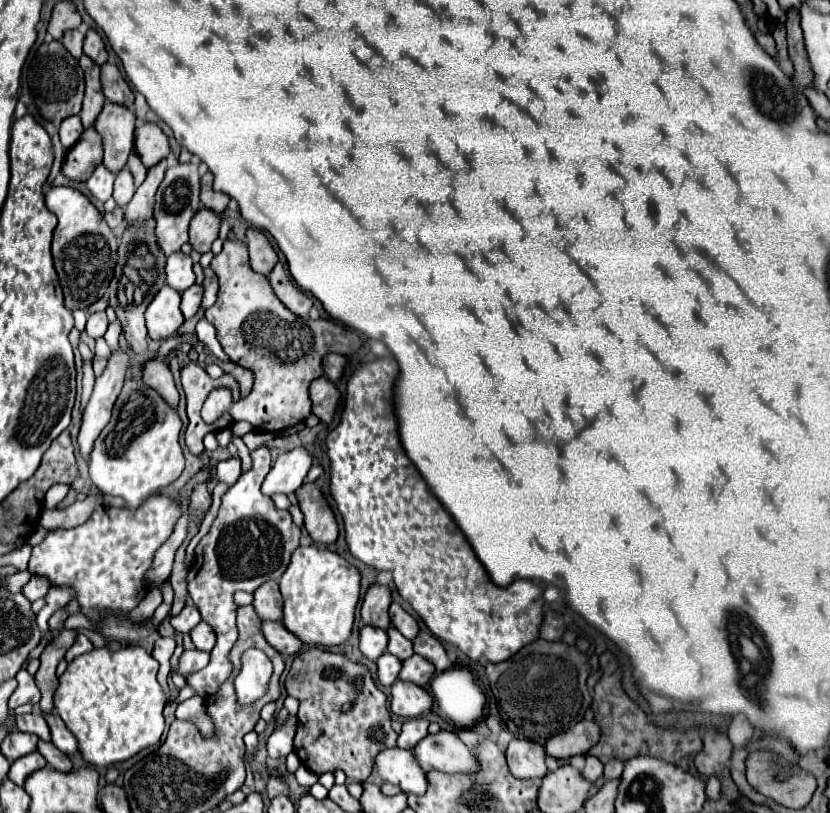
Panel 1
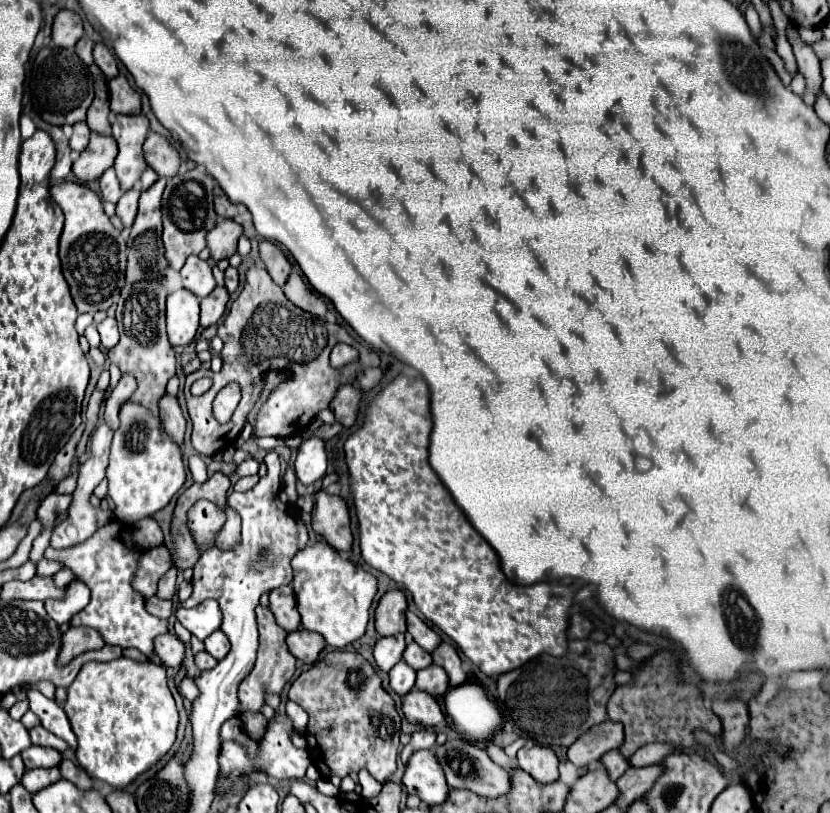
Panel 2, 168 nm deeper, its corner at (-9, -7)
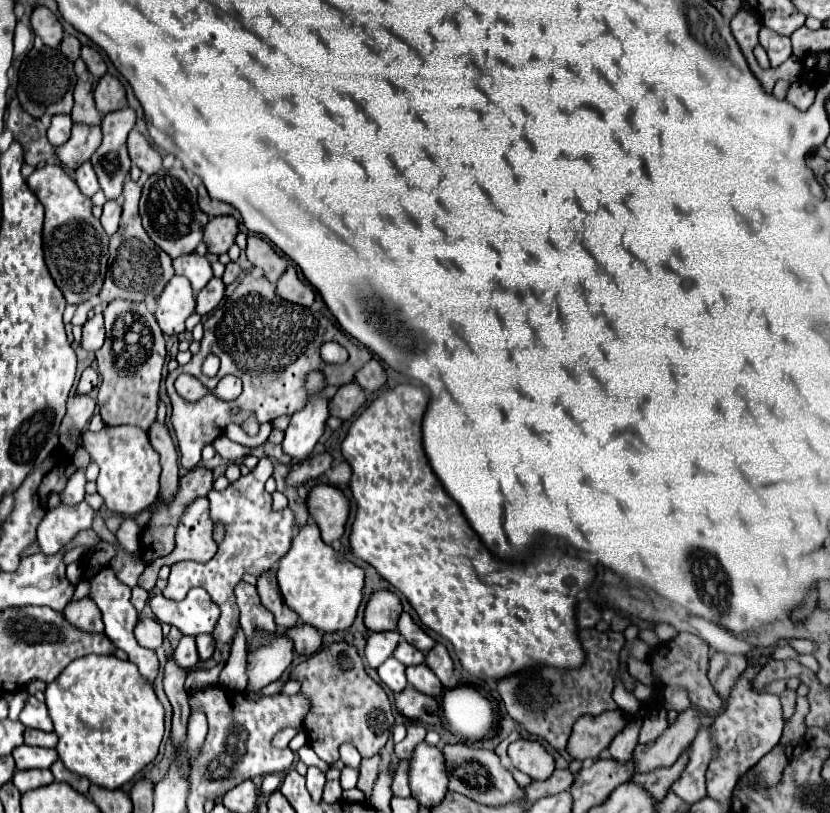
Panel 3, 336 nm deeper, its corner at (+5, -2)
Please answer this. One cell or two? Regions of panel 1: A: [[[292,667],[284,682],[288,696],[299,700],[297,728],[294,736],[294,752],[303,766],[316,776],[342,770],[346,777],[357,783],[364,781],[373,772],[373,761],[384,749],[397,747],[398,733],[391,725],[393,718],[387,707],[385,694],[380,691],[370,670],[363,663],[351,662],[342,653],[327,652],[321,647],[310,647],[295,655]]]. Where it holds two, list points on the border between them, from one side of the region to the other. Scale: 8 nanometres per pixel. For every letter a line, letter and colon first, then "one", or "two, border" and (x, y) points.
A: one

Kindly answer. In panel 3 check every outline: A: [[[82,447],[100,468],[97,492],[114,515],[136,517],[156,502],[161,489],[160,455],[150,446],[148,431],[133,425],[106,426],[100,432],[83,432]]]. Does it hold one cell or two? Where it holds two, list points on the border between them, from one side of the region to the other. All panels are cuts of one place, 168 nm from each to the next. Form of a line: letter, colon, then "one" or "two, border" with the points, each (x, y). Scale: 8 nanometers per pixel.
A: one

